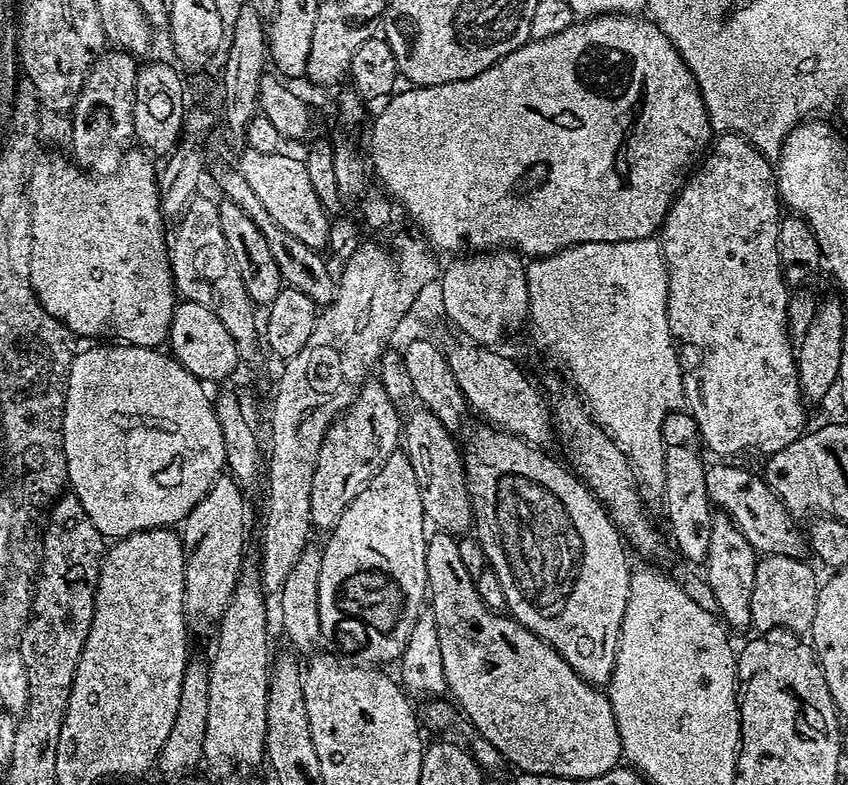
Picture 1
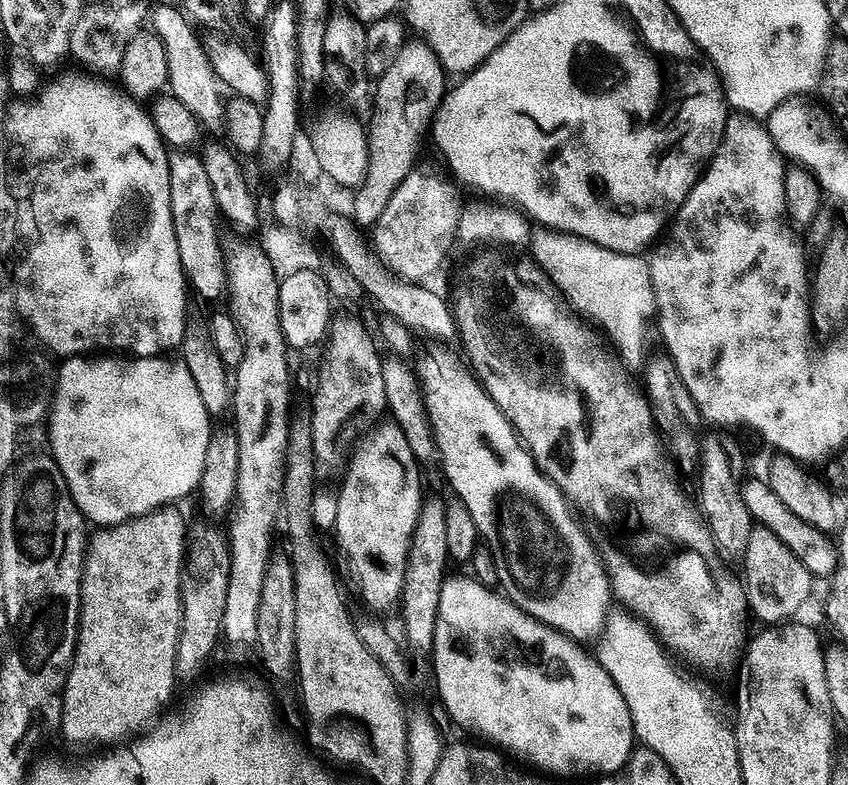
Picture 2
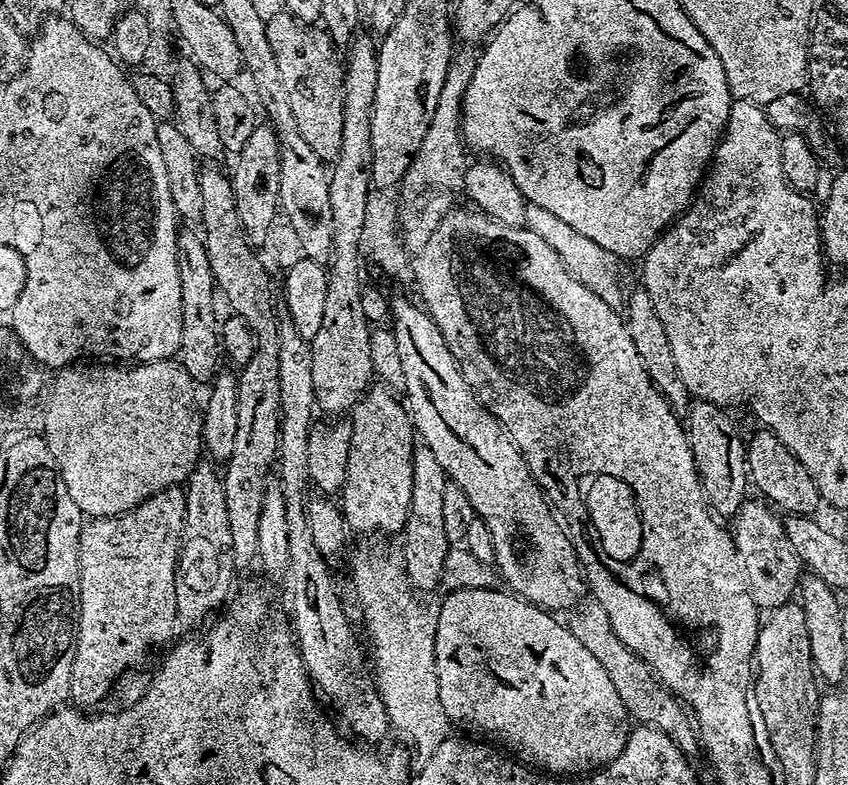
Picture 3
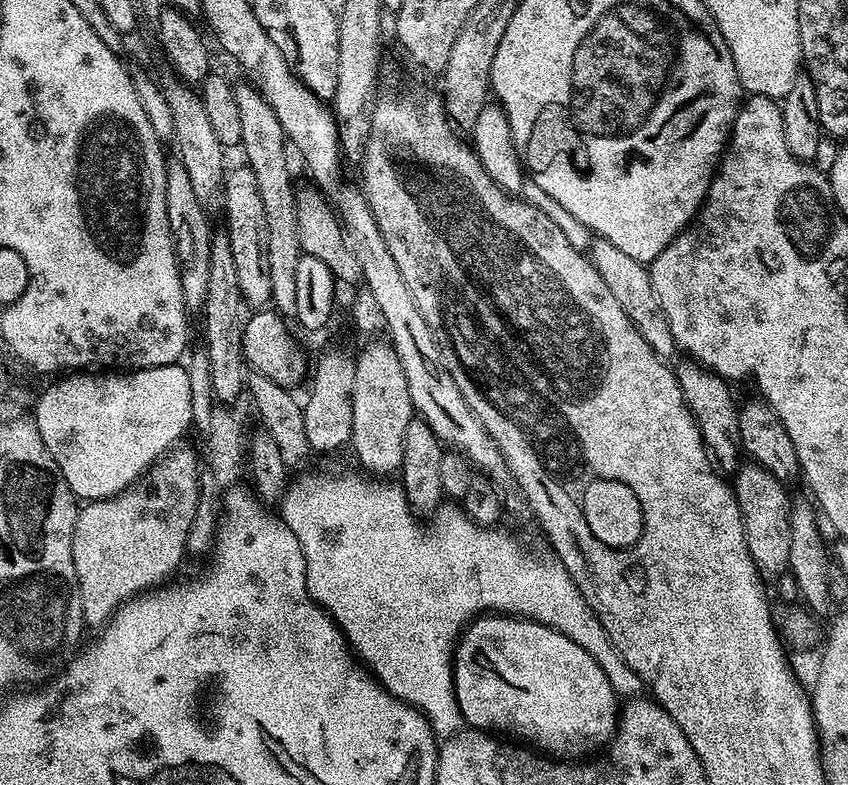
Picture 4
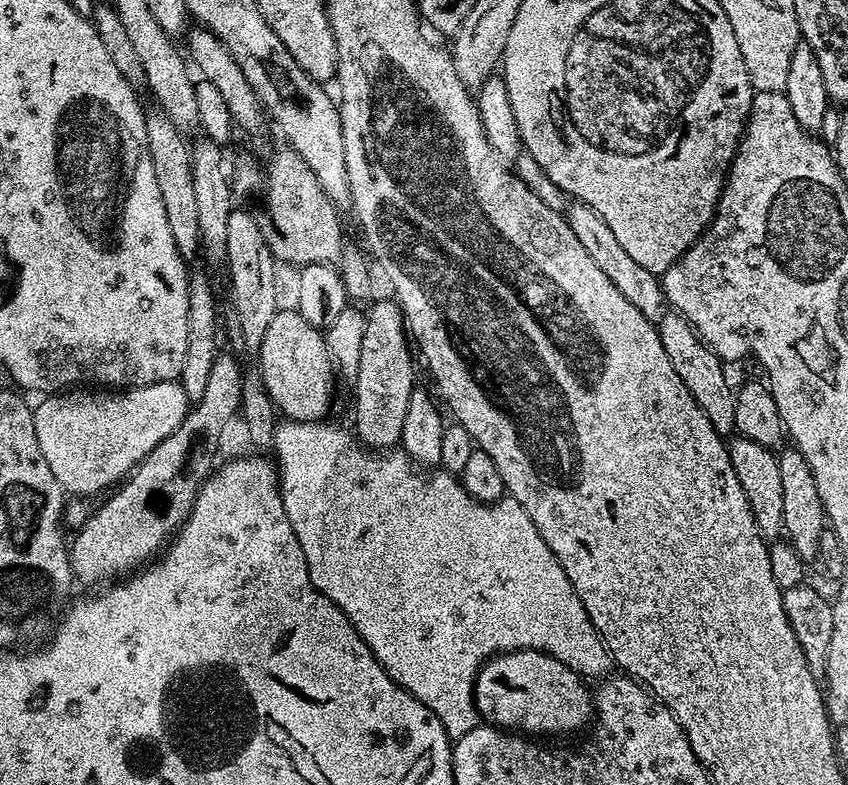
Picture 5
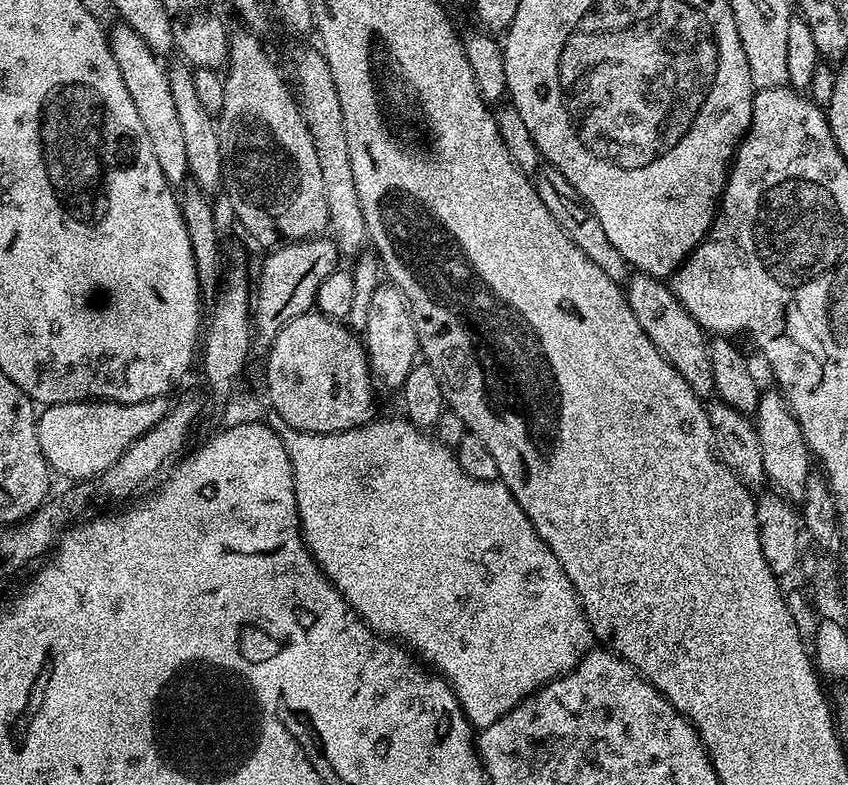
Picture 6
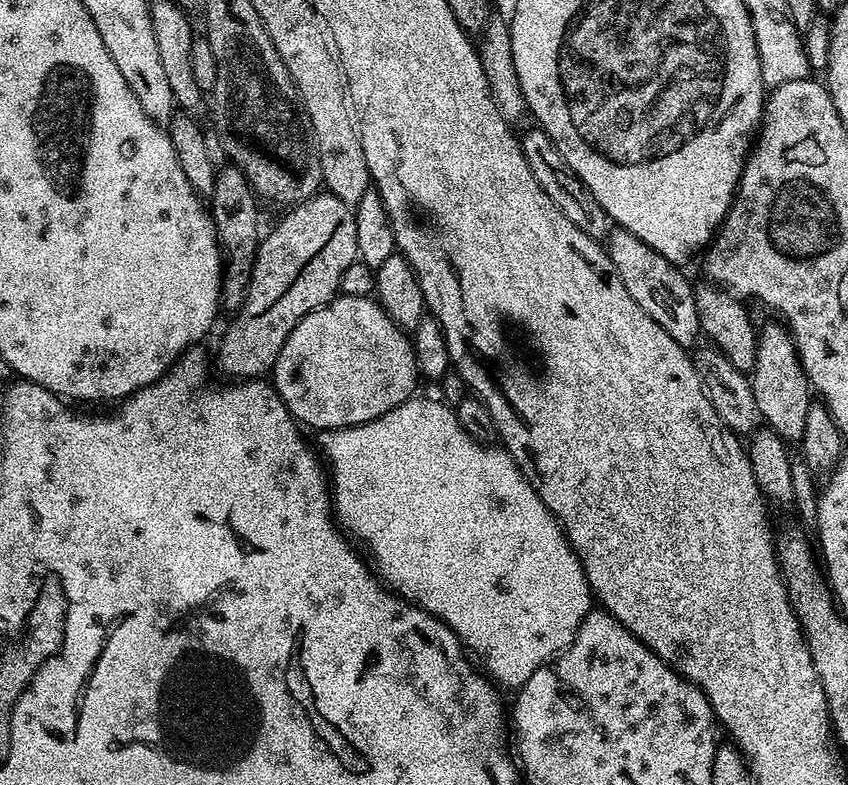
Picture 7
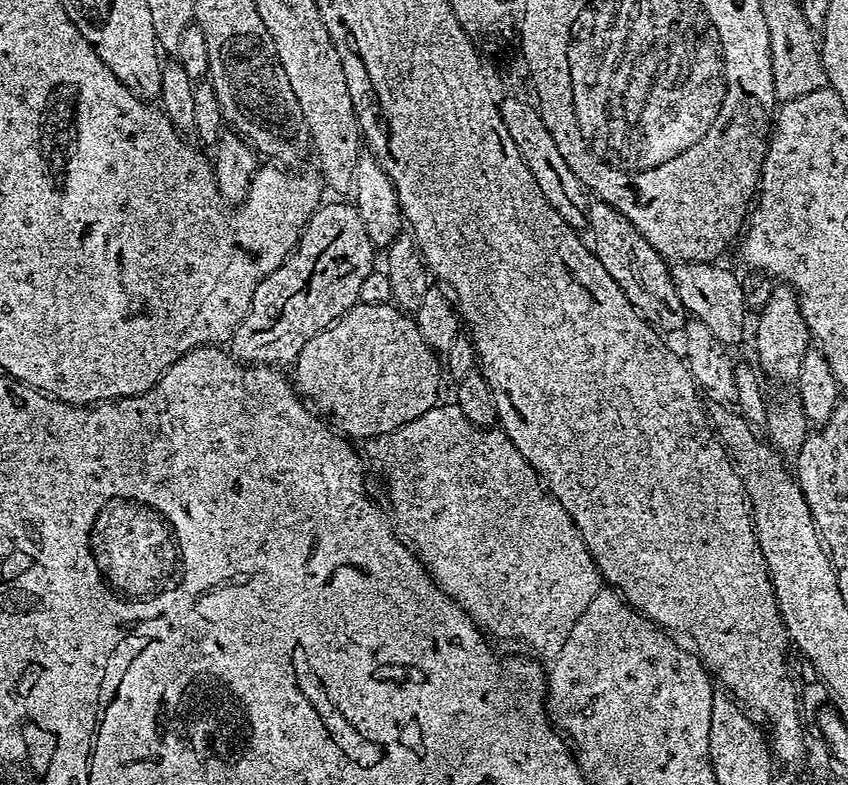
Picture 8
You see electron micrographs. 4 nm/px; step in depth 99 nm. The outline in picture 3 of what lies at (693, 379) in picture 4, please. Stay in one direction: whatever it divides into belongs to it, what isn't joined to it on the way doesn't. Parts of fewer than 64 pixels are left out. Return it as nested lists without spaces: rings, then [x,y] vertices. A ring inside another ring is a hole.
[[[696,398],[689,403],[686,413],[686,431],[690,450],[694,454],[694,466],[700,475],[700,485],[704,488],[704,497],[720,518],[735,516],[746,498],[747,492],[744,491],[750,488],[746,440],[745,437],[740,437],[728,412],[731,411],[725,410],[721,405]]]

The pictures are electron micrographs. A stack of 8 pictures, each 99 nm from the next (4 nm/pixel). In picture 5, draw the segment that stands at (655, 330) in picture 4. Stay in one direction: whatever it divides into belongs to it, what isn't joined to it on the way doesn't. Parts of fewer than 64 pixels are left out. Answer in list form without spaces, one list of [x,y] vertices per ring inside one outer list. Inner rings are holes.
[[[573,199],[568,205],[566,219],[570,230],[574,230],[574,238],[578,238],[586,254],[594,258],[594,266],[598,266],[598,270],[602,270],[602,274],[606,274],[606,278],[614,282],[622,298],[626,298],[626,302],[630,302],[630,306],[634,306],[644,316],[659,317],[666,301],[657,273],[646,270],[646,266],[638,266],[638,262],[634,262],[634,258],[630,258],[630,254],[626,254],[622,246],[618,246],[618,238],[614,238],[614,230],[606,226],[603,218],[589,204]]]

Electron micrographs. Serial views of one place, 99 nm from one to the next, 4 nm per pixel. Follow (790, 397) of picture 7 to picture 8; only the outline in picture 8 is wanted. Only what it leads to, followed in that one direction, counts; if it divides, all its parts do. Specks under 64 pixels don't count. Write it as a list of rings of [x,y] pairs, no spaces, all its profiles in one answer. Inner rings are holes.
[[[786,282],[775,284],[778,285],[771,290],[762,306],[756,324],[754,346],[761,373],[776,382],[790,384],[798,376],[802,358],[810,344],[810,333],[805,319],[801,316],[800,300],[792,286]]]

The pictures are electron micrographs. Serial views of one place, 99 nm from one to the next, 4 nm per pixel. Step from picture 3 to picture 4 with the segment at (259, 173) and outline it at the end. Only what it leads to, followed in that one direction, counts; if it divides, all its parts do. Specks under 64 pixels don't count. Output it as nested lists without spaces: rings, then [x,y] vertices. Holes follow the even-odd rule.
[[[241,166],[227,173],[222,193],[224,224],[228,227],[226,238],[231,244],[234,267],[237,269],[238,286],[245,305],[252,310],[265,309],[272,298],[270,286],[268,236],[265,234],[265,211],[260,187],[251,168]]]

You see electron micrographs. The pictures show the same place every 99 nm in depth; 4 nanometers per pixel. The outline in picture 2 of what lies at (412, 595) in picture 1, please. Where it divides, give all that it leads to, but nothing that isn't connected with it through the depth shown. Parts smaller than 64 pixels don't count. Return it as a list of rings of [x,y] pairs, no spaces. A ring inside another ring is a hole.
[[[394,422],[380,424],[360,445],[356,453],[351,453],[346,464],[346,471],[339,481],[340,493],[336,496],[336,544],[344,555],[344,568],[350,579],[356,583],[360,596],[366,603],[375,600],[399,601],[404,585],[404,571],[408,561],[408,547],[418,522],[422,495],[420,496],[421,465],[416,462],[406,434]]]

